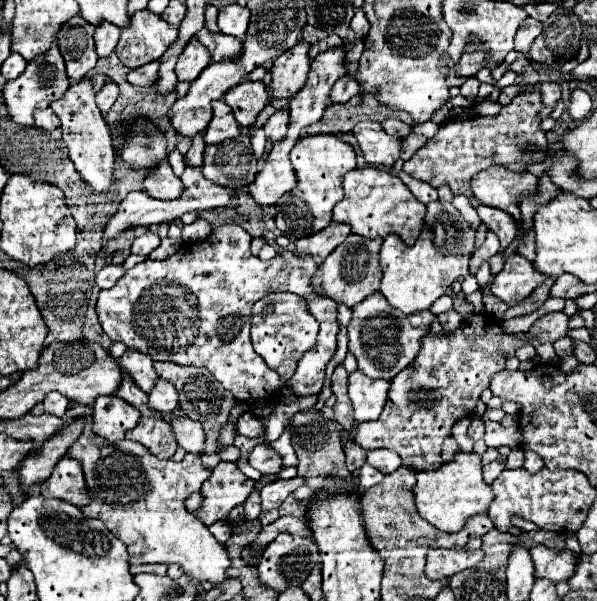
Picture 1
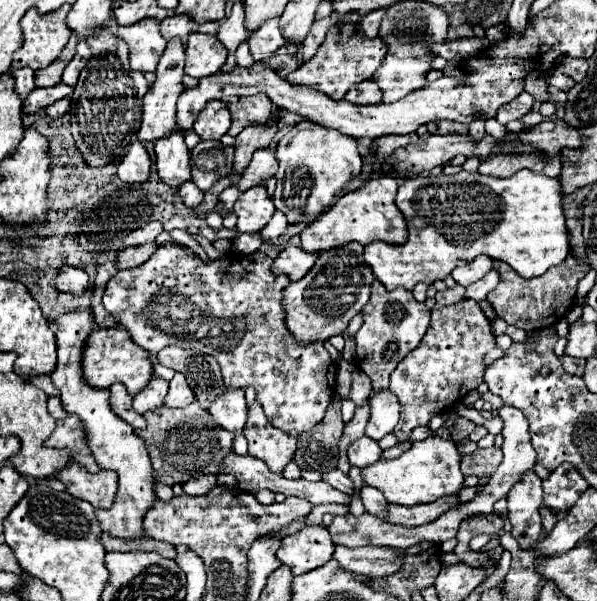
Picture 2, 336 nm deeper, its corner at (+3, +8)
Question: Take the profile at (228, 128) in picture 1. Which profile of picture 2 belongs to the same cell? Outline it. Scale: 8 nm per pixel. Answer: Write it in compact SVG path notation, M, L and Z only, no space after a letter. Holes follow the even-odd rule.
M210 100L198 114L192 130L202 140L220 140L230 128L230 112L222 100Z

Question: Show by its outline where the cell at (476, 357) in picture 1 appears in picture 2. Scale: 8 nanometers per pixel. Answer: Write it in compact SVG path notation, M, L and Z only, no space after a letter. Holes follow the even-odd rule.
M466 298L450 306L434 306L430 326L422 338L422 344L414 348L396 370L390 374L390 390L400 400L400 422L394 428L394 436L400 444L408 442L414 428L428 424L432 416L446 414L456 408L462 398L478 388L484 380L484 356L496 346L490 320L482 312L480 304Z

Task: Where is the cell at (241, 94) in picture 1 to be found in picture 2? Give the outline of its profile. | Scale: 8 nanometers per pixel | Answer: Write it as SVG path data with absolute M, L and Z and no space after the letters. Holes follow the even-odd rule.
M254 94L254 96L242 96L238 102L228 104L228 110L232 114L232 126L228 134L236 136L240 130L244 130L248 124L270 120L272 116L272 102L266 94Z

